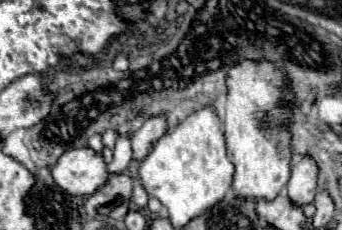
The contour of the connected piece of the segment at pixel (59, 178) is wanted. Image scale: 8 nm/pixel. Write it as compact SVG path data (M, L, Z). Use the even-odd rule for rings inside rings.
M87 145L65 151L51 173L55 183L69 195L91 195L109 177L103 155Z

